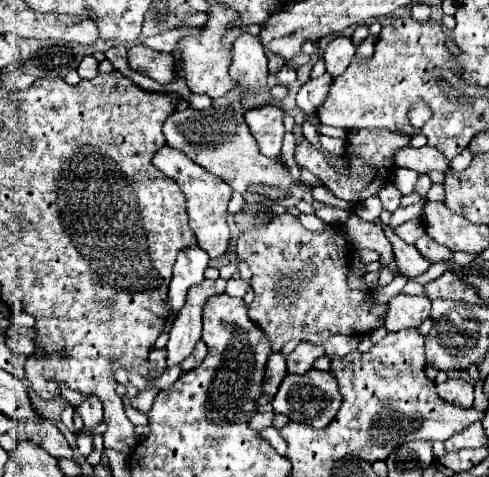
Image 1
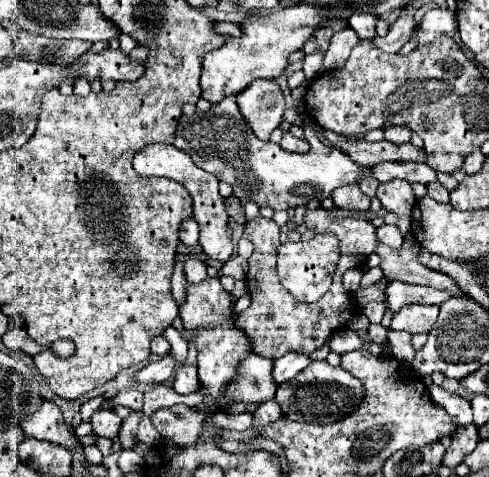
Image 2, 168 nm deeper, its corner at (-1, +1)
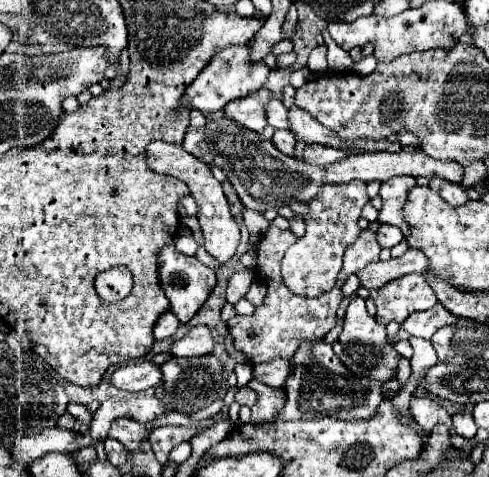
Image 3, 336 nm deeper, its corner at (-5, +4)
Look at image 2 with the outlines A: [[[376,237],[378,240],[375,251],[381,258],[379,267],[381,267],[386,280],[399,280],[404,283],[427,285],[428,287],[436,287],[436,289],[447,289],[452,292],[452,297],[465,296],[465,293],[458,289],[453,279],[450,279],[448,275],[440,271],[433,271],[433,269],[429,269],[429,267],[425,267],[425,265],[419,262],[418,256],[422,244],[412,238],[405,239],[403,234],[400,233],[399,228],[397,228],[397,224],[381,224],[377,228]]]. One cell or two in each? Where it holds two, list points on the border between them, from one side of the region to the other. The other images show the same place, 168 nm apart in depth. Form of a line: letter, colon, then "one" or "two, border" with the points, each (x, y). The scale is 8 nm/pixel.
A: two, border (405, 239), (399, 249), (394, 249), (378, 240)

